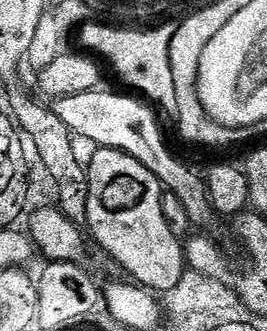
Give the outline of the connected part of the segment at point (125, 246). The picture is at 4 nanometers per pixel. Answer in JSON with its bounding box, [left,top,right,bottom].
[87,147,186,293]

